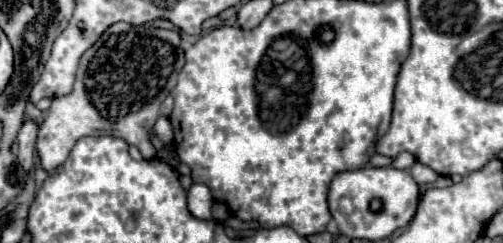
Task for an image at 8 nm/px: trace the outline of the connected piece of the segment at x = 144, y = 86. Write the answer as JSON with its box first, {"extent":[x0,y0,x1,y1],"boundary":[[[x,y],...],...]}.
{"extent":[37,23,185,171],"boundary":[[[129,23],[111,25],[79,61],[73,91],[51,103],[37,139],[41,167],[55,171],[65,163],[81,137],[95,135],[97,131],[121,137],[129,145],[135,145],[145,159],[151,159],[155,149],[147,141],[147,133],[153,129],[161,101],[175,87],[183,63],[185,57],[179,47],[177,31],[149,25],[133,27]]]}

